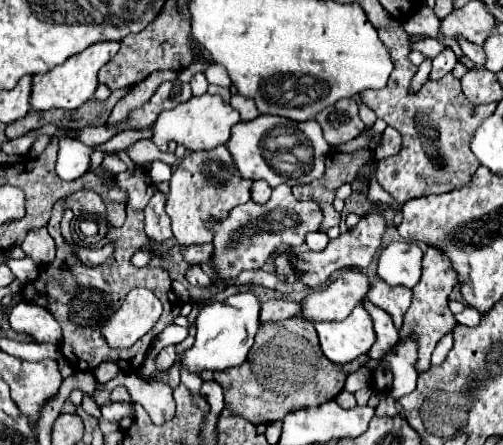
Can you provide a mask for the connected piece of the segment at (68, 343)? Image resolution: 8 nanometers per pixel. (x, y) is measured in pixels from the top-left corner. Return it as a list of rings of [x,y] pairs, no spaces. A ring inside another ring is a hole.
[[[148,165],[136,167],[136,175],[130,175],[126,171],[126,173],[118,173],[114,177],[116,185],[122,191],[128,193],[128,205],[126,205],[128,219],[120,227],[120,241],[114,241],[114,245],[116,245],[114,257],[110,261],[106,261],[104,265],[96,267],[96,269],[82,267],[80,261],[76,259],[76,255],[72,253],[72,249],[62,239],[60,221],[62,221],[62,215],[66,211],[66,205],[64,203],[56,203],[54,211],[52,211],[52,217],[48,221],[48,231],[50,231],[50,235],[56,241],[56,257],[54,257],[52,263],[42,265],[38,279],[32,281],[32,283],[26,283],[22,293],[20,293],[22,301],[40,303],[56,317],[56,321],[62,327],[62,335],[64,335],[64,339],[60,343],[60,351],[68,359],[68,363],[72,367],[76,367],[78,371],[94,371],[104,361],[118,363],[122,371],[138,371],[142,367],[144,353],[148,353],[148,347],[152,345],[154,337],[166,325],[174,323],[174,313],[172,313],[174,311],[172,281],[170,281],[168,271],[164,267],[134,267],[130,263],[132,255],[150,243],[150,237],[144,231],[144,207],[146,207],[148,199],[152,197],[152,193],[156,191],[156,185],[146,181],[148,179],[146,173],[148,173]],[[134,287],[152,289],[160,297],[160,301],[164,303],[164,313],[160,317],[160,325],[156,325],[148,335],[144,335],[130,349],[110,349],[100,327],[114,315],[114,311],[124,303],[128,291],[132,291]]]

